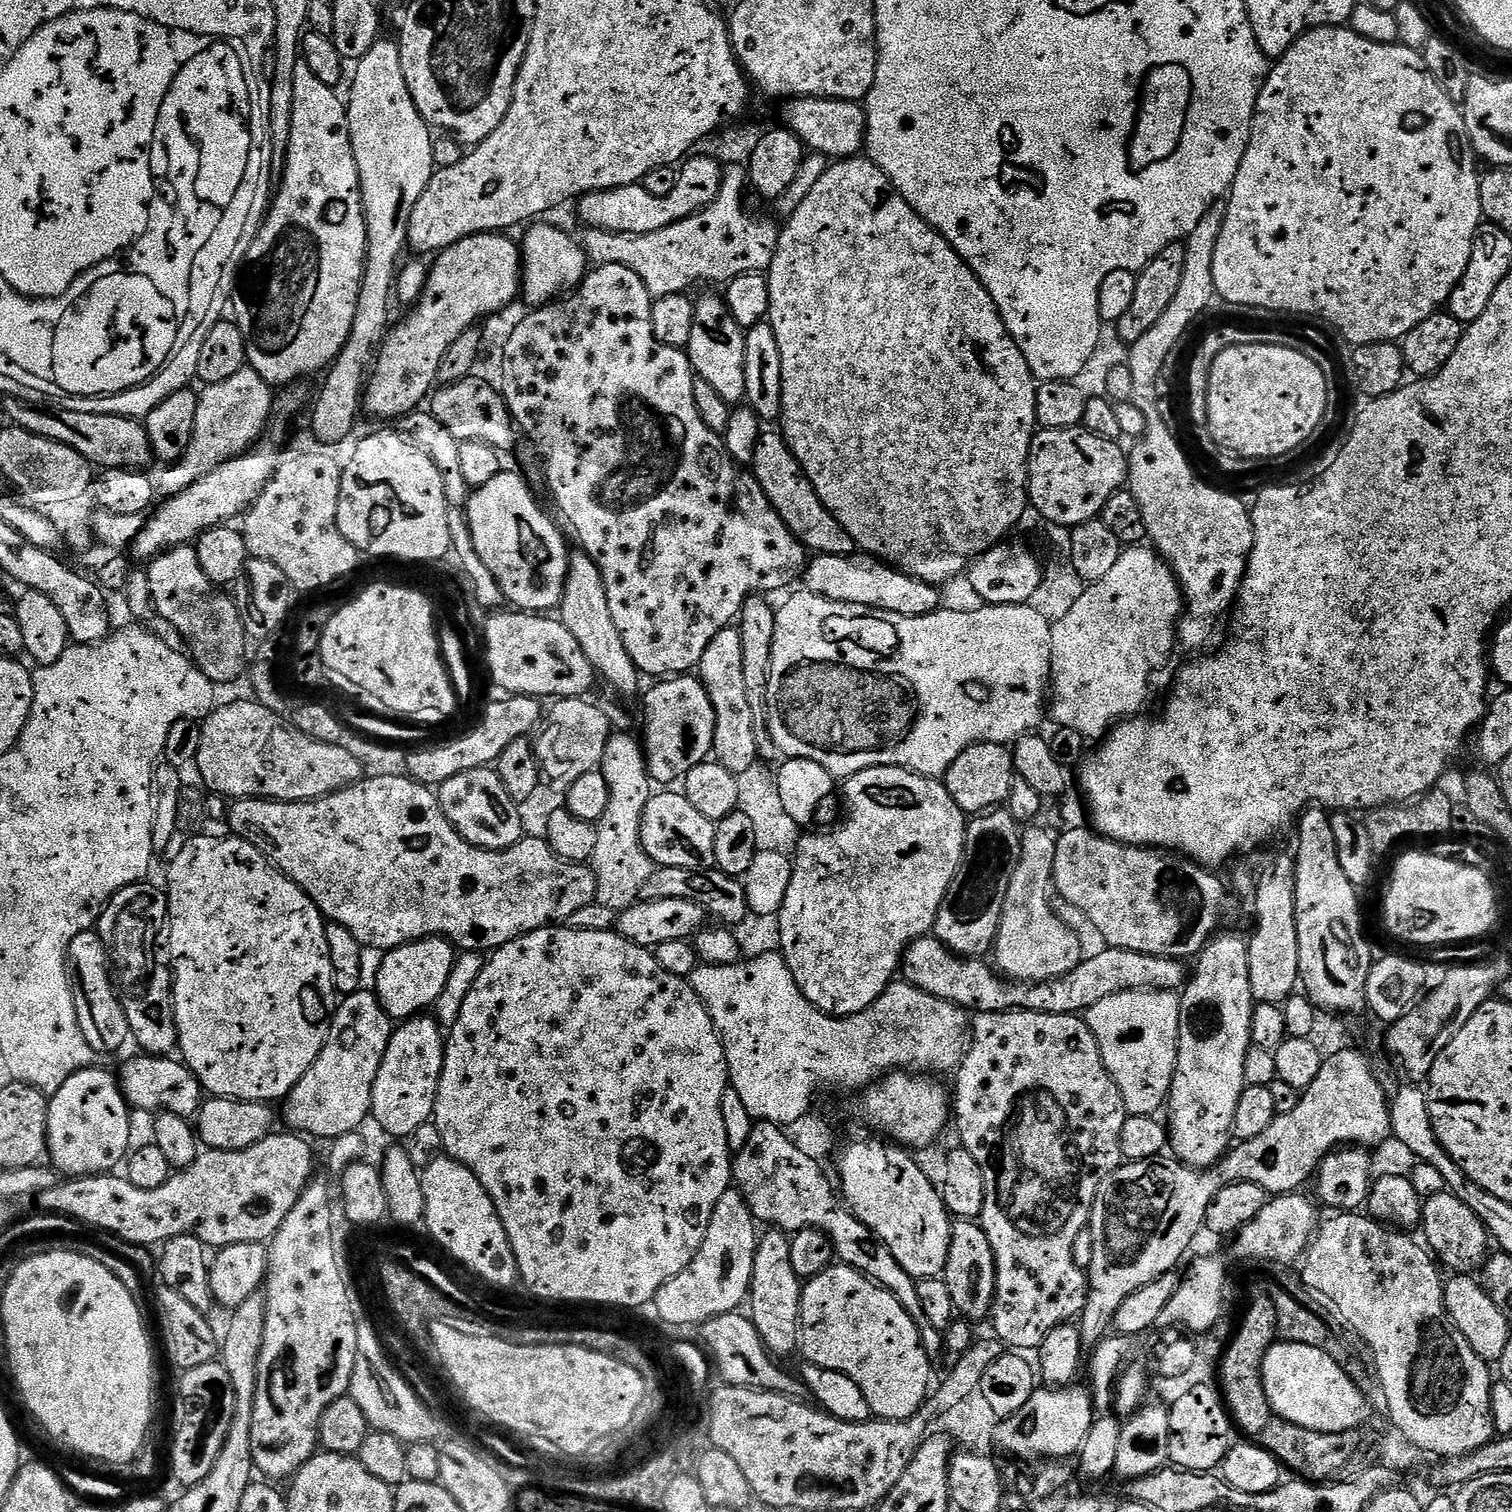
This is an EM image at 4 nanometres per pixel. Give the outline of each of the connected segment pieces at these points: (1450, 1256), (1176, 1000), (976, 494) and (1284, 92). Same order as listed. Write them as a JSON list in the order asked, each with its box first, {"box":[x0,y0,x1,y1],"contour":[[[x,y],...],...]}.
[{"box":[1423,1192,1490,1274],"contour":[[[1434,1192],[1423,1201],[1423,1228],[1423,1243],[1445,1269],[1453,1268],[1451,1271],[1456,1274],[1472,1274],[1475,1268],[1476,1271],[1483,1269],[1484,1261],[1490,1255],[1488,1229],[1478,1214],[1474,1214],[1474,1210],[1470,1210],[1470,1206],[1466,1206],[1466,1202],[1459,1200],[1453,1192]]]},{"box":[1086,992,1180,1116],"contour":[[[1123,992],[1122,994],[1110,994],[1110,998],[1102,998],[1102,1002],[1090,1006],[1090,1010],[1086,1013],[1086,1019],[1090,1030],[1094,1034],[1094,1038],[1098,1042],[1098,1050],[1102,1050],[1102,1062],[1106,1066],[1106,1070],[1110,1070],[1110,1074],[1114,1078],[1114,1082],[1118,1086],[1118,1090],[1122,1094],[1122,1102],[1126,1106],[1129,1116],[1156,1116],[1157,1113],[1167,1105],[1168,1095],[1170,1094],[1170,1086],[1174,1078],[1174,1070],[1176,1069],[1176,1059],[1178,1058],[1178,1042],[1180,1041],[1180,996],[1176,992]]]},{"box":[766,158,1038,586],"contour":[[[867,158],[838,160],[829,163],[825,167],[822,178],[818,178],[818,182],[814,182],[814,190],[810,190],[810,194],[806,194],[806,198],[802,198],[802,206],[798,206],[798,210],[794,210],[794,214],[783,221],[780,237],[778,238],[778,246],[774,254],[774,262],[769,266],[766,277],[769,286],[769,310],[766,323],[774,330],[774,338],[778,338],[778,354],[782,354],[782,406],[780,407],[778,428],[784,437],[784,441],[790,446],[794,458],[798,458],[805,478],[810,482],[810,486],[814,486],[822,506],[826,506],[826,510],[830,510],[830,514],[834,514],[834,518],[842,526],[842,530],[846,530],[846,534],[850,534],[850,538],[854,538],[857,549],[861,553],[875,556],[877,560],[882,560],[885,564],[891,564],[893,568],[898,568],[906,574],[916,576],[927,584],[944,586],[944,583],[951,576],[958,575],[960,571],[961,575],[976,557],[981,556],[983,552],[990,551],[995,544],[1001,543],[1007,537],[1004,535],[1023,518],[1024,511],[1029,511],[1030,508],[1028,498],[1028,459],[1030,458],[1032,440],[1036,437],[1038,431],[1036,423],[1036,390],[1038,381],[1032,375],[1022,350],[1018,350],[1014,338],[1010,338],[1010,334],[1006,330],[1006,322],[1002,322],[1002,318],[998,314],[990,294],[982,286],[980,279],[970,270],[970,266],[952,249],[950,242],[946,242],[946,238],[939,236],[899,196],[896,192],[896,187],[888,181],[886,174],[881,168]]]},{"box":[1214,26,1482,346],"contour":[[[1341,26],[1338,28],[1309,28],[1297,40],[1295,40],[1271,65],[1268,77],[1264,80],[1262,90],[1258,94],[1256,103],[1256,113],[1252,119],[1252,129],[1250,130],[1250,142],[1246,146],[1246,154],[1242,158],[1242,166],[1238,166],[1238,174],[1232,183],[1232,190],[1228,193],[1228,209],[1226,218],[1222,222],[1222,234],[1218,234],[1218,246],[1214,246],[1214,286],[1216,295],[1222,301],[1228,304],[1241,304],[1244,308],[1269,308],[1272,312],[1297,312],[1300,316],[1317,316],[1320,320],[1325,320],[1328,324],[1340,328],[1340,332],[1349,340],[1349,345],[1359,346],[1362,344],[1377,344],[1383,340],[1389,342],[1400,342],[1418,322],[1426,322],[1435,312],[1441,311],[1452,299],[1452,292],[1458,286],[1462,274],[1466,274],[1466,266],[1470,262],[1472,253],[1472,243],[1476,237],[1476,231],[1479,230],[1482,223],[1482,213],[1480,210],[1480,178],[1481,169],[1476,169],[1478,157],[1476,151],[1472,148],[1472,143],[1466,130],[1464,113],[1434,82],[1434,78],[1429,74],[1428,69],[1424,67],[1424,58],[1419,51],[1410,49],[1402,43],[1379,44],[1370,42],[1370,38],[1362,38],[1362,34],[1352,31],[1351,27]]]}]

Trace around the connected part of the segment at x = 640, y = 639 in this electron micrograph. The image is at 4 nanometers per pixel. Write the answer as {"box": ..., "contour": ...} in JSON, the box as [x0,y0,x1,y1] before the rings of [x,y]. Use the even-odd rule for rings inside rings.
{"box":[498,264,808,678],"contour":[[[613,264],[593,267],[571,294],[529,311],[532,312],[529,316],[517,322],[516,329],[509,334],[504,344],[504,361],[500,364],[498,387],[517,429],[523,435],[524,432],[528,435],[529,442],[533,444],[529,445],[542,461],[542,476],[548,479],[553,502],[560,507],[561,514],[576,531],[580,539],[579,547],[594,561],[602,574],[606,598],[610,602],[610,618],[614,618],[614,626],[618,626],[618,634],[622,634],[622,642],[626,642],[626,650],[634,666],[645,677],[671,678],[677,674],[691,673],[699,665],[714,634],[729,627],[739,617],[740,607],[749,596],[780,592],[788,587],[791,589],[791,584],[804,575],[808,551],[798,538],[794,538],[786,522],[782,522],[778,510],[774,510],[770,498],[766,498],[762,486],[751,471],[741,470],[736,461],[726,455],[723,435],[710,430],[710,426],[702,422],[698,406],[694,406],[694,373],[687,351],[671,348],[654,338],[650,322],[653,299],[642,278],[638,278],[634,270]]]}

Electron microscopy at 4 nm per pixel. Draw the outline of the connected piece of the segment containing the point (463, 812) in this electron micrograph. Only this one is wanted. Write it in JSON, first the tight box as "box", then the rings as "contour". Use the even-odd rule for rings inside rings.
{"box":[438,767,526,850],"contour":[[[491,767],[466,770],[466,774],[454,774],[450,782],[439,785],[438,799],[445,818],[466,842],[479,848],[499,850],[514,846],[526,833],[519,817],[519,803],[506,794],[502,778]]]}

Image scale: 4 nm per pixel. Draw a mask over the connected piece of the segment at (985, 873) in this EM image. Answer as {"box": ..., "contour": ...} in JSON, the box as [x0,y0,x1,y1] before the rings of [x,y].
{"box":[934,810,1021,958],"contour":[[[989,810],[967,821],[962,858],[936,915],[934,929],[936,939],[959,956],[984,958],[993,951],[1006,890],[1010,890],[1010,874],[1014,874],[1018,862],[1021,831],[1021,825],[1006,810]]]}

